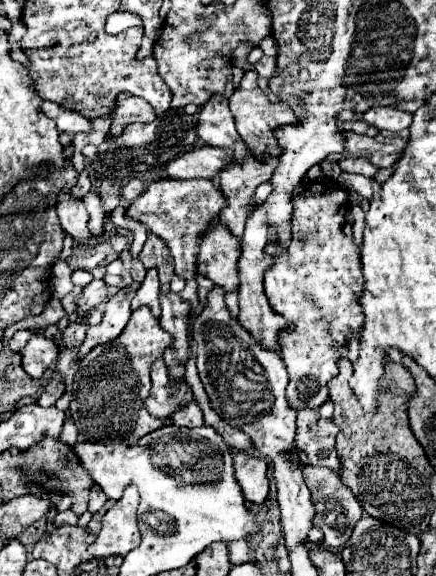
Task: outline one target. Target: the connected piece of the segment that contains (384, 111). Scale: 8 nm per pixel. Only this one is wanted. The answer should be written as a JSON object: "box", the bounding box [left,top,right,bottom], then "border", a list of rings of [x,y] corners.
{"box":[363,107,413,133],"border":[[[371,107],[369,111],[363,113],[363,121],[369,123],[371,127],[377,127],[379,131],[391,131],[397,133],[401,129],[407,129],[411,123],[413,115],[399,111],[395,107]]]}

